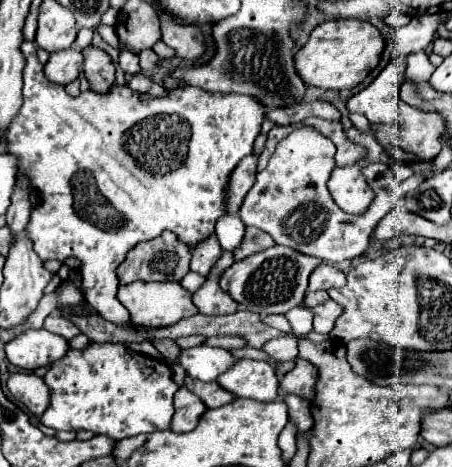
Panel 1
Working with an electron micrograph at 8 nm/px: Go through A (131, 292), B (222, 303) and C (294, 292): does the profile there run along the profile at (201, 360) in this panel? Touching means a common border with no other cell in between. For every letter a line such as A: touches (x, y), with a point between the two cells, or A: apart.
A: apart
B: apart
C: apart

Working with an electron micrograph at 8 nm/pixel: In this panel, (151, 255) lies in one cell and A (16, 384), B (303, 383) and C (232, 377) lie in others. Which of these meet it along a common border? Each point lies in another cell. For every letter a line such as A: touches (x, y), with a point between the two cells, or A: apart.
A: apart
B: apart
C: apart

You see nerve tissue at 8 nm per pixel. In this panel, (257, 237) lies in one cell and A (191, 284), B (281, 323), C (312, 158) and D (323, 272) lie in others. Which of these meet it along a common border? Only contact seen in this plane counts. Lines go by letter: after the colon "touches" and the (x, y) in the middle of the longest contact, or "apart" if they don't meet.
A: apart
B: apart
C: touches (264, 231)
D: apart

